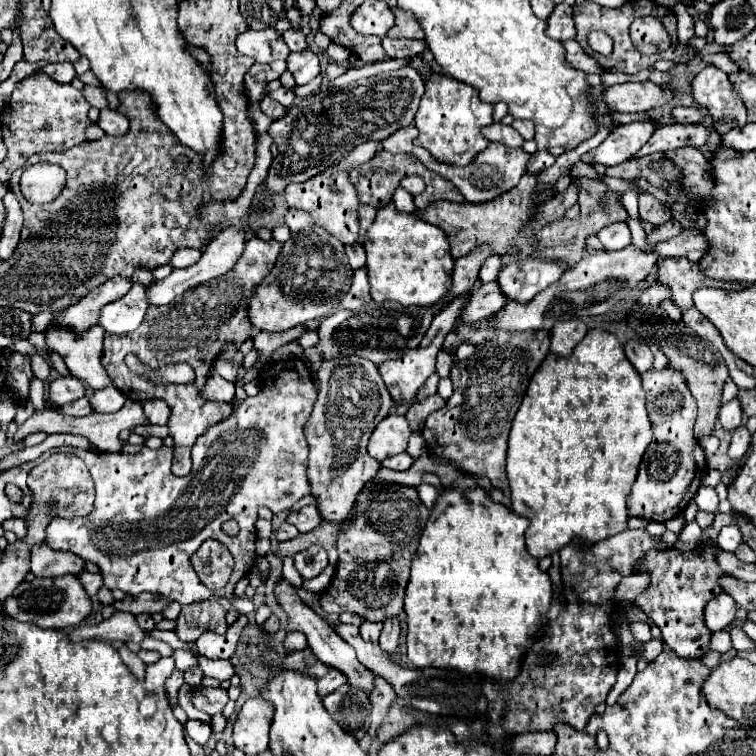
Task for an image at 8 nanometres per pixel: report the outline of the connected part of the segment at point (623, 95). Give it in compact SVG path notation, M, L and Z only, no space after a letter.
M649 80L609 86L601 92L601 100L613 112L645 112L653 106L663 106L671 100L671 90L665 90Z

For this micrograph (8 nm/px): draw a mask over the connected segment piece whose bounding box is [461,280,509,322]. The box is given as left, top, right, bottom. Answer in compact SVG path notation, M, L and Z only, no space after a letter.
M495 280L487 282L479 290L475 290L475 294L471 296L471 302L467 304L467 310L463 310L461 322L475 322L475 320L487 318L495 310L501 310L507 302L509 300L499 290L499 284Z

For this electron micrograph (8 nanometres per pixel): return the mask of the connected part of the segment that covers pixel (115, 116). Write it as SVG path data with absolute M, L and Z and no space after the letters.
M109 108L101 110L101 116L99 116L97 124L109 136L125 136L129 132L129 120L123 114L119 114L115 110L109 110Z

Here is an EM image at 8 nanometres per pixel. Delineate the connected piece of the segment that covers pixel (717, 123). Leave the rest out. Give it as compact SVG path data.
M707 64L693 80L693 96L711 116L709 126L717 134L727 134L735 126L747 124L743 100L735 94L729 76L713 64Z

